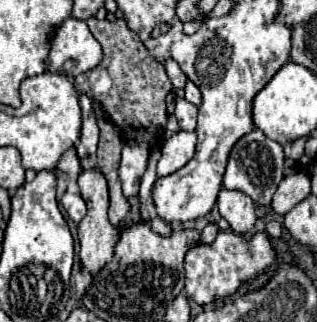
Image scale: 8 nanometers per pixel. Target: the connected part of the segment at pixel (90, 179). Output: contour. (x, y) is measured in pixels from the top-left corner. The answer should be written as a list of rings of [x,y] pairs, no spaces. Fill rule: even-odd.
[[[91,168],[91,170],[83,170],[79,174],[79,190],[87,204],[87,216],[79,222],[79,244],[81,244],[79,258],[81,258],[83,268],[87,268],[91,272],[99,272],[113,258],[113,246],[117,240],[117,228],[111,226],[111,222],[107,218],[109,186],[107,186],[107,180],[103,178],[103,174],[99,174],[99,170]]]

